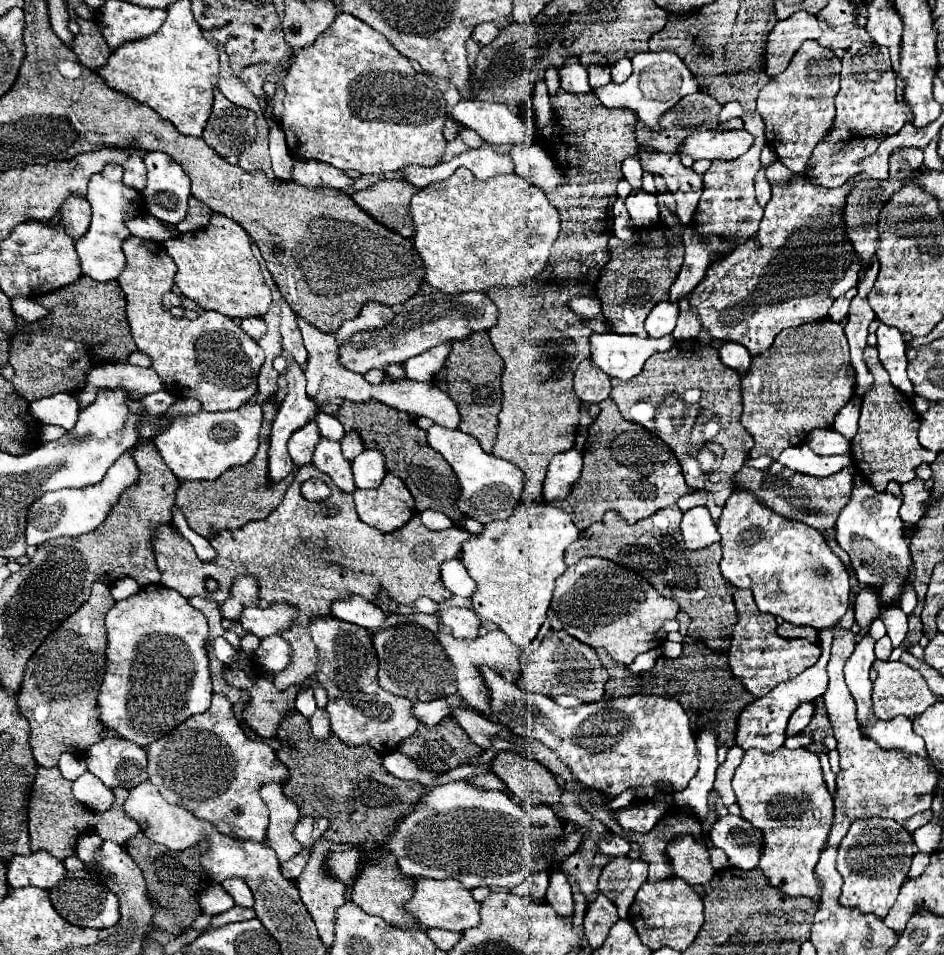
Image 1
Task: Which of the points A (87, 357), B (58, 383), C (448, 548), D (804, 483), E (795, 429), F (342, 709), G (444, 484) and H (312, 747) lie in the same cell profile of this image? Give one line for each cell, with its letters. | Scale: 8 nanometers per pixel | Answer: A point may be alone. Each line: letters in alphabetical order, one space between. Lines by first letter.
A B
C
D
E
F
G
H

